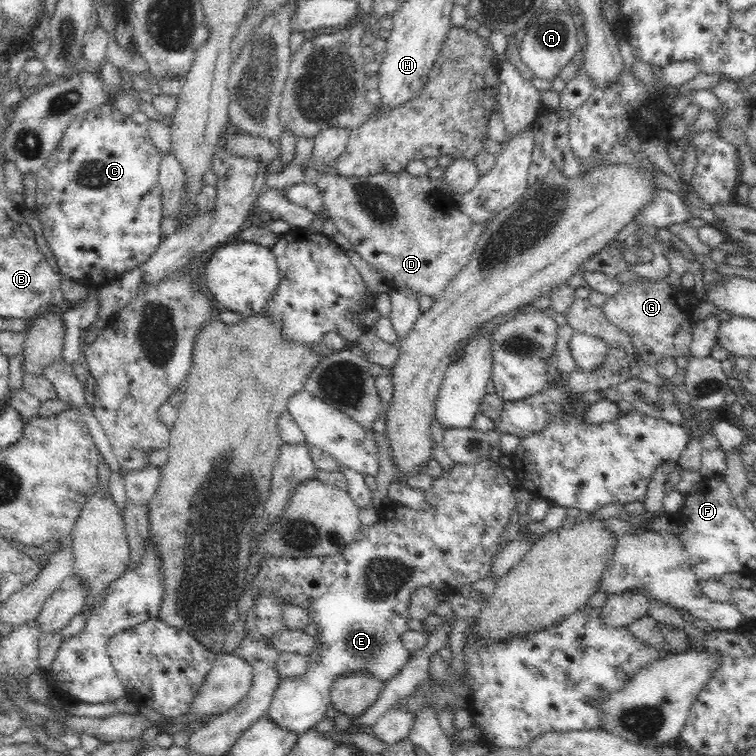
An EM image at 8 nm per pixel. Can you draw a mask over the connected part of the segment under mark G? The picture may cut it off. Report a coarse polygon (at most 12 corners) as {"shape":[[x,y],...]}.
{"shape":[[619,282],[601,309],[645,364],[691,352],[690,291]]}

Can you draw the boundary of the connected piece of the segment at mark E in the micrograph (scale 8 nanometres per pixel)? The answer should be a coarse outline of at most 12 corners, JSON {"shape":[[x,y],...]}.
{"shape":[[499,461],[454,463],[337,558],[256,572],[318,650],[267,717],[300,734],[335,679],[387,681],[419,586],[490,575],[516,508]]}

